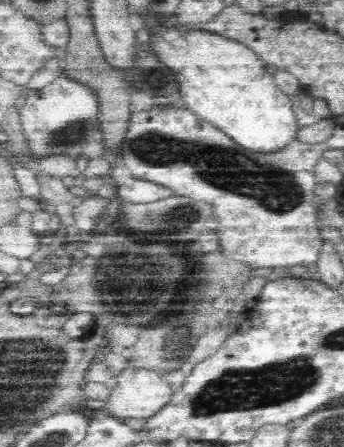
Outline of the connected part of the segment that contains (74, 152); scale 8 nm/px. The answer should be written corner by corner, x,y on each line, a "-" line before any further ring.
63,73
52,83
41,88
30,88
25,92
25,104
18,109
20,127
22,127
24,140
26,140
26,156
33,160
52,157
52,155
64,155
64,157
74,159
88,157
86,161
90,162
100,159
106,153
107,136
102,130
102,102
92,84

